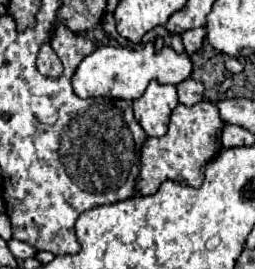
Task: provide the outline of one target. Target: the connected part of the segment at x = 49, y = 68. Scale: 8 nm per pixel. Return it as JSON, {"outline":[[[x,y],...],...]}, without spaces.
{"outline":[[[42,45],[39,50],[36,66],[46,77],[60,77],[63,65],[50,45]]]}

